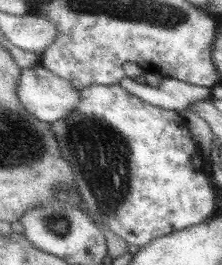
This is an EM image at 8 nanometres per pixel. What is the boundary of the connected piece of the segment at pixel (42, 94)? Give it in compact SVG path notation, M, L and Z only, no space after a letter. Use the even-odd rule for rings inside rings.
M40 65L22 70L16 89L24 109L47 124L62 119L80 100L78 88Z

